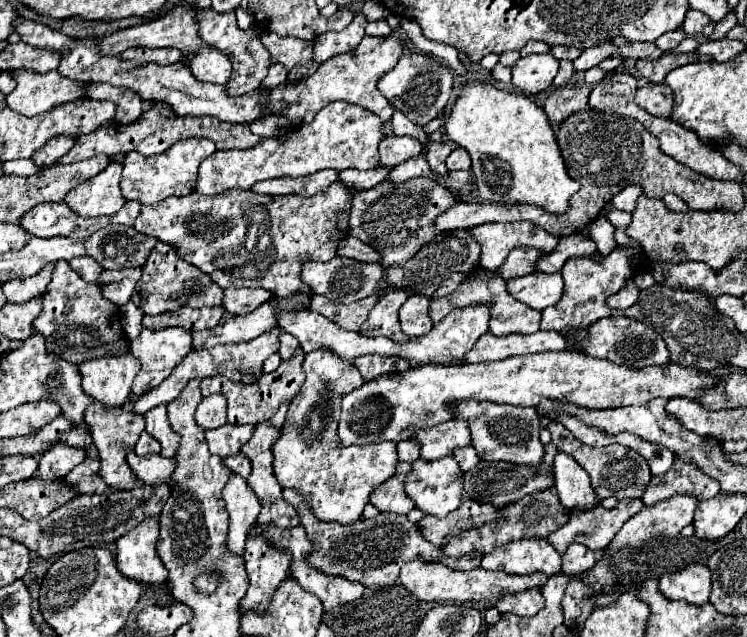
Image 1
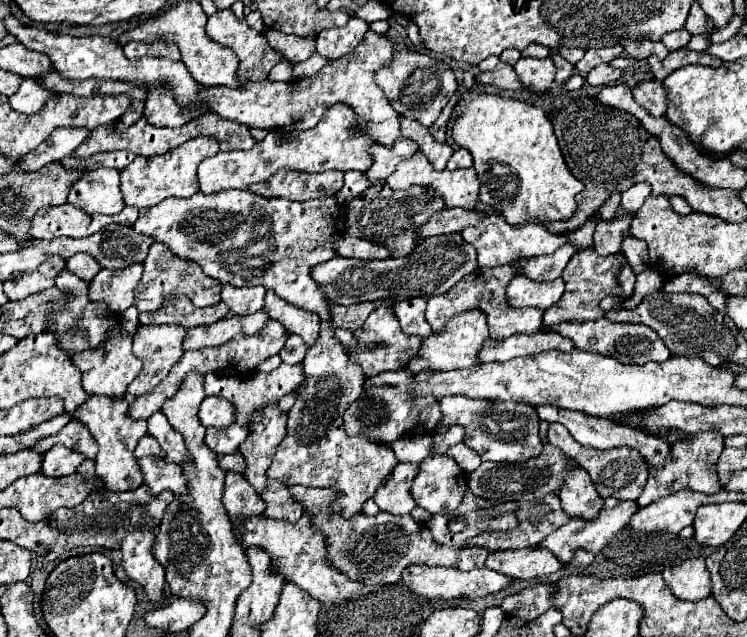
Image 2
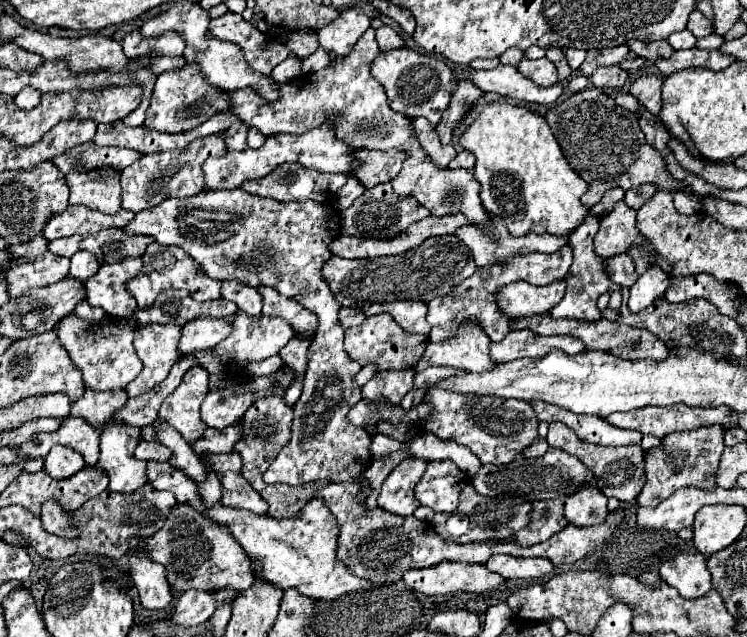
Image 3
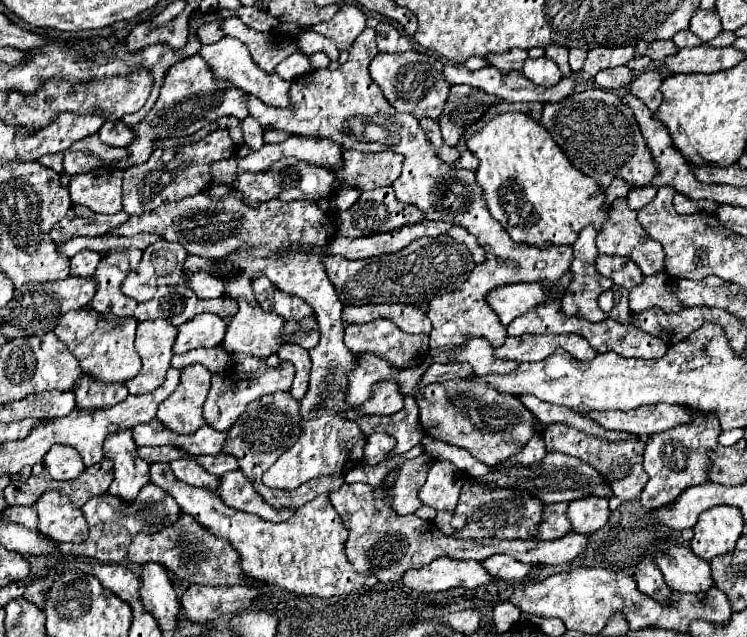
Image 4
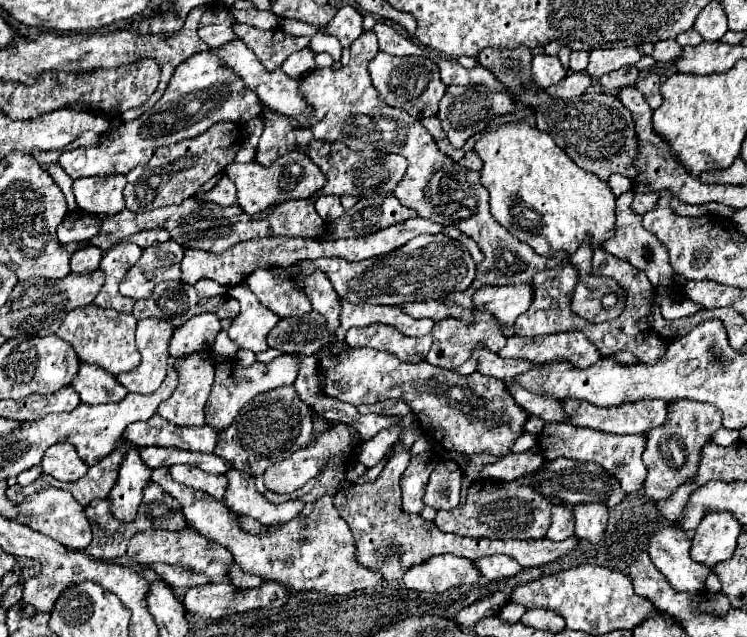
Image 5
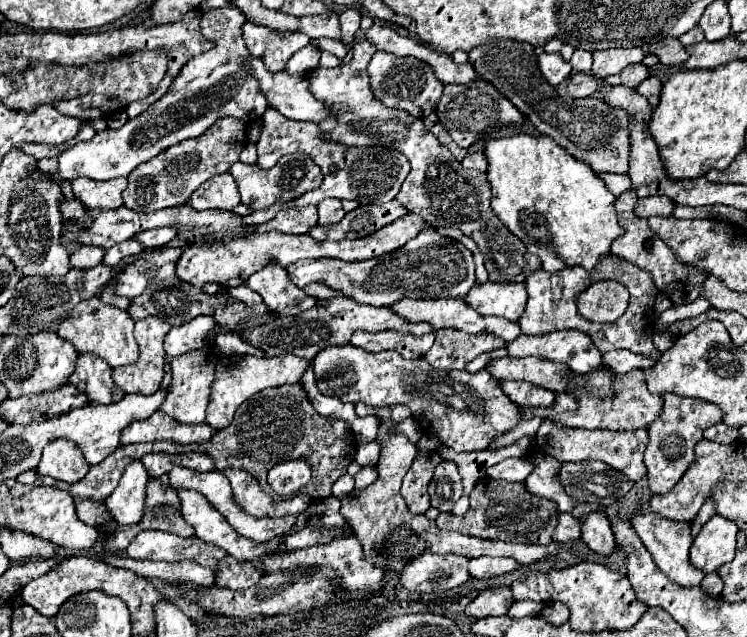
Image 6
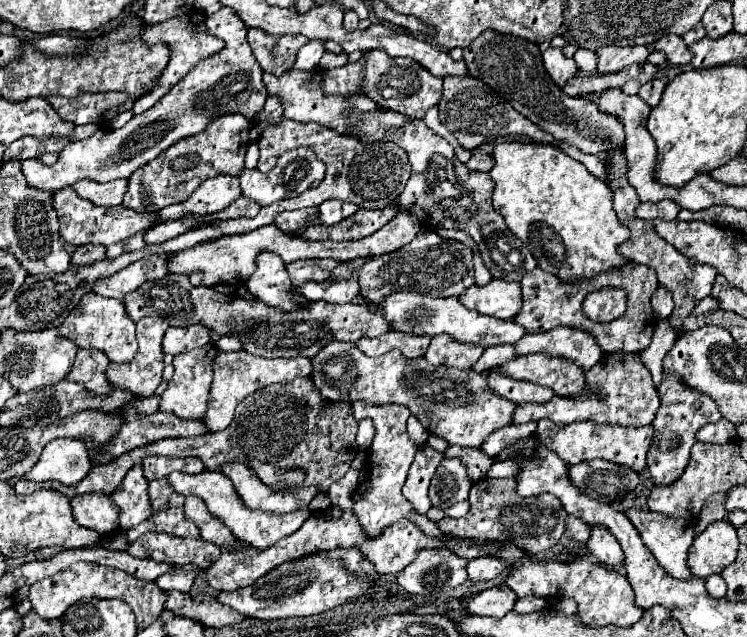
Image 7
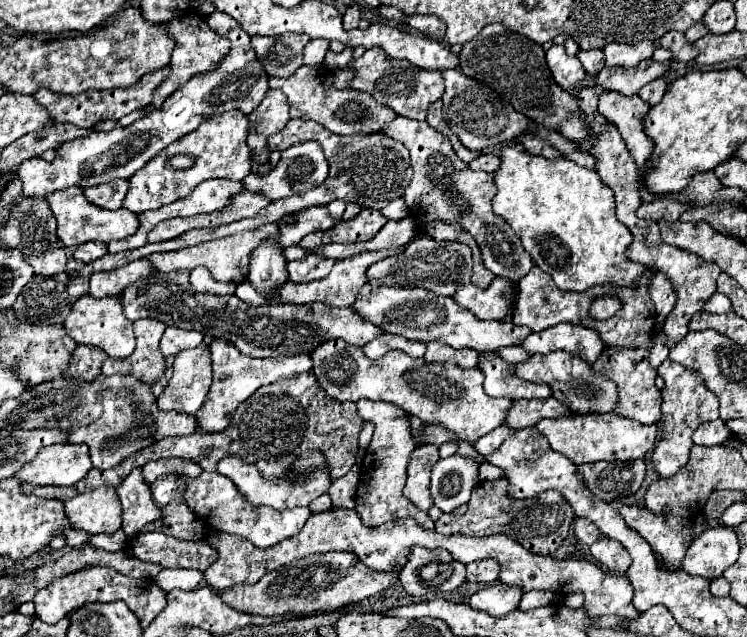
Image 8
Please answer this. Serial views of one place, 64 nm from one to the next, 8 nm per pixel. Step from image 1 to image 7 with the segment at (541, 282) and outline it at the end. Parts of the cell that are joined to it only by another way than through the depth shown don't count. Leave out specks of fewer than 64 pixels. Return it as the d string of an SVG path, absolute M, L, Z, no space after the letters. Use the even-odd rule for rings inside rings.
M494 278L486 286L470 286L466 288L458 300L470 308L476 310L482 316L494 316L500 320L514 320L514 314L518 314L518 306L522 306L522 292L516 282L508 282L502 278Z

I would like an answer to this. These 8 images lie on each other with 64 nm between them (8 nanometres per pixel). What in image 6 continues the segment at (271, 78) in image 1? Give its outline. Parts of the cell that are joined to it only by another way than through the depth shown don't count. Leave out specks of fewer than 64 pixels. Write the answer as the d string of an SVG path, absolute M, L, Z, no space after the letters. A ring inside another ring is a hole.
M310 42L308 46L304 46L302 50L298 50L290 58L290 62L286 66L286 72L290 72L290 74L312 72L314 68L318 68L318 60L320 60L320 48L314 42Z

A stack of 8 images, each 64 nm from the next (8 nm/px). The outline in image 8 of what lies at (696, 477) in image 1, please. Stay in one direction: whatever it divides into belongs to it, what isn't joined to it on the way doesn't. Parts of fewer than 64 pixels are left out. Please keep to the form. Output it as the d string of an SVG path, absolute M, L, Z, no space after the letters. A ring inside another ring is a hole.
M664 360L658 368L658 374L664 378L666 386L662 390L662 426L660 426L660 440L654 448L652 454L652 462L654 468L658 472L658 476L666 476L670 478L672 474L678 474L686 462L688 462L688 454L690 448L694 446L692 442L692 434L694 430L710 420L718 420L718 396L714 392L710 392L702 380L700 374L696 374L690 368L684 368L682 364L676 364L672 360Z

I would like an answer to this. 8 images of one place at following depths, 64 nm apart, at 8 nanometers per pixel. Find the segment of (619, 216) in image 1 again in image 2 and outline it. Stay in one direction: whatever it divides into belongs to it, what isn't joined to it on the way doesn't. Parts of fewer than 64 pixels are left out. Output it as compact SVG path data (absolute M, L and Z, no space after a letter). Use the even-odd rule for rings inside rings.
M618 192L610 194L610 198L596 210L596 214L598 214L600 218L604 218L604 220L614 218L614 212L616 212L616 208L620 206L620 200L622 200L622 194L618 194Z

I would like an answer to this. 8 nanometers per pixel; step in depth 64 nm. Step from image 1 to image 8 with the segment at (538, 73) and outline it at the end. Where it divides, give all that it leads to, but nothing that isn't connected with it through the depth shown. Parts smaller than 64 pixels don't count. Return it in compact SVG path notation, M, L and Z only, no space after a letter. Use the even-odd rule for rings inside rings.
M554 44L546 52L546 62L548 62L548 68L550 68L556 84L560 88L564 88L566 92L574 90L574 86L582 84L584 78L586 78L586 70L580 64L578 56L568 56L564 46Z

